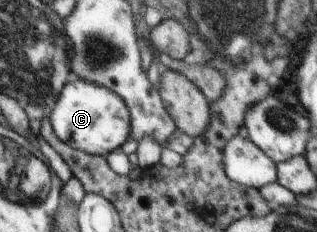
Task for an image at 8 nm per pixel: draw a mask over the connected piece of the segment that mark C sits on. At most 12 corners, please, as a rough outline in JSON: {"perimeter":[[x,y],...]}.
{"perimeter":[[65,84],[48,118],[60,140],[106,157],[131,136],[112,89]]}

